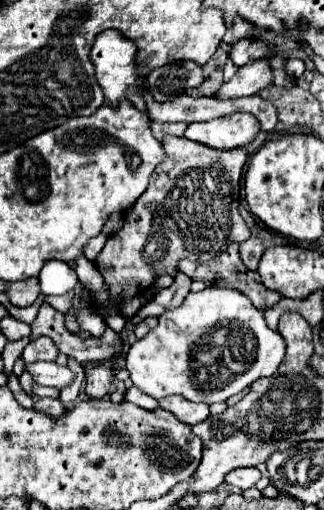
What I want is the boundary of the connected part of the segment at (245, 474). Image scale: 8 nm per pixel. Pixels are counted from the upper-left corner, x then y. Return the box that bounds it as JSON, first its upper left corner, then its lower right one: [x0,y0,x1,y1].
[225,467,261,489]

